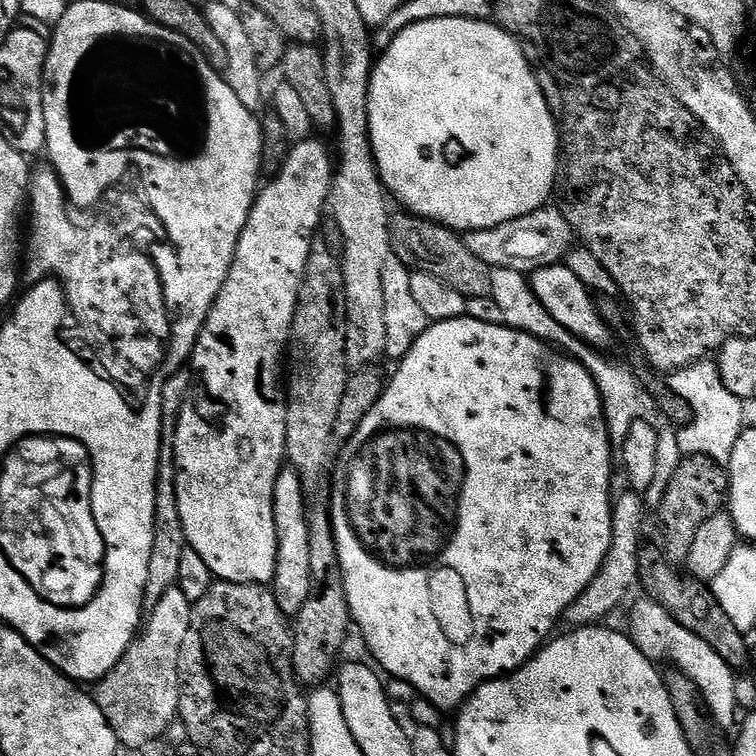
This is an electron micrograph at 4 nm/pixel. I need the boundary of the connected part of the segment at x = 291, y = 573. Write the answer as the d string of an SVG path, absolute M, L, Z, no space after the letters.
M291 466L281 468L278 482L274 482L274 526L278 534L278 558L270 592L274 597L275 607L280 608L289 618L296 617L302 610L306 598L310 598L309 503L309 497L304 491L304 483L302 478L298 478L296 469Z

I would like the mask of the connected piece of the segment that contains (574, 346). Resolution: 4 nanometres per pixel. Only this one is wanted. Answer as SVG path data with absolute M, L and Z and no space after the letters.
M494 268L490 274L490 290L494 302L498 302L498 307L502 310L504 323L509 328L537 336L539 340L553 346L559 346L588 371L590 378L594 378L594 386L598 386L598 394L604 403L604 417L608 423L608 437L612 443L613 453L623 453L626 434L630 434L630 426L634 426L634 422L641 419L642 416L642 412L640 412L642 387L627 363L611 364L604 357L603 351L585 344L570 330L566 330L566 326L559 324L546 310L546 306L542 306L542 302L538 302L529 277L525 273L518 270Z

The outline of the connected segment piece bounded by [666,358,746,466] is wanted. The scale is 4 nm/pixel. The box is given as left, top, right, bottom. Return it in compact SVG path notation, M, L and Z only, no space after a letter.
M708 358L671 373L666 383L674 390L674 394L682 394L692 407L692 419L679 429L681 453L714 458L716 464L727 466L734 454L734 442L738 442L740 433L746 427L745 401L739 400L737 396L730 394L730 390L726 390L720 377L720 369Z

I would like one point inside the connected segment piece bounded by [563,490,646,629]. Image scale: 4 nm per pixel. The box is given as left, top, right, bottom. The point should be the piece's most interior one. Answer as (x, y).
(618, 574)

